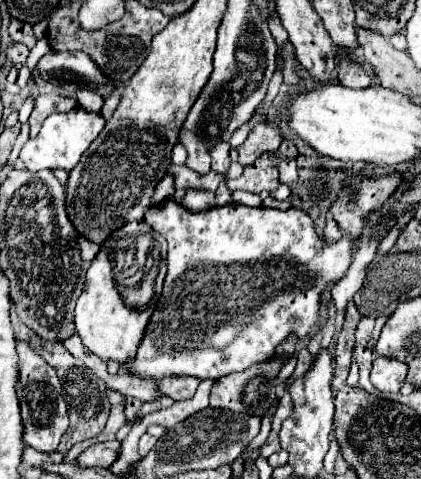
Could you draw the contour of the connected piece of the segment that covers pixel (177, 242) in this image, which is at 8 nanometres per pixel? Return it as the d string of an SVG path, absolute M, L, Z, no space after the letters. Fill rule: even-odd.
M165 199L159 205L151 205L143 221L169 243L167 277L137 355L125 363L123 369L129 375L153 381L165 377L197 377L203 381L245 371L251 365L275 357L275 349L291 333L299 339L317 333L321 295L345 275L359 249L359 239L351 239L347 233L339 241L327 243L317 235L309 213L295 207L279 211L231 203L205 211L191 211L173 199Z

